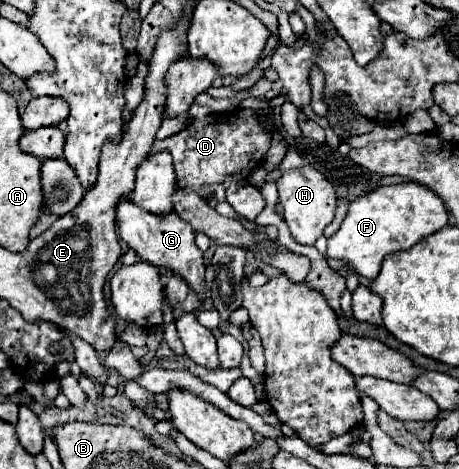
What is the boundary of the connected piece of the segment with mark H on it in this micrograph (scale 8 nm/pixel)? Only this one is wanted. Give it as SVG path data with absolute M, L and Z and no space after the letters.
M312 166L284 170L276 186L280 194L280 204L284 208L284 218L294 240L300 244L314 244L334 218L334 210L336 210L334 186Z

